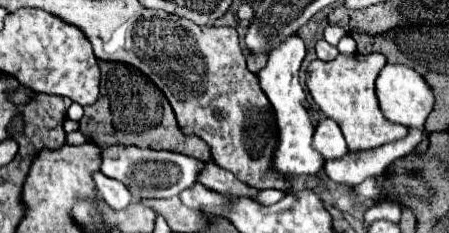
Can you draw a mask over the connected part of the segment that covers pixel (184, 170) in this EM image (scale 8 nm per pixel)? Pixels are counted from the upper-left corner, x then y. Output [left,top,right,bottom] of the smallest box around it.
[99,144,203,198]

